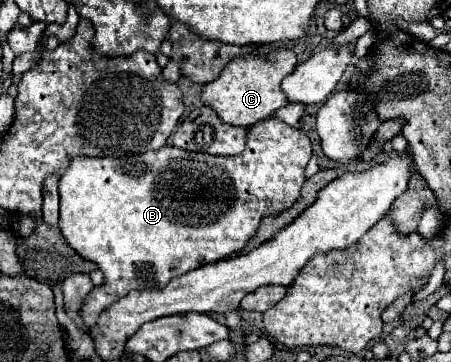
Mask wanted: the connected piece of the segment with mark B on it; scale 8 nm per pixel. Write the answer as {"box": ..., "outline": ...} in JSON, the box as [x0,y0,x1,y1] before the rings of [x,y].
{"box":[58,119,312,327],"outline":[[[266,119],[248,129],[246,143],[246,149],[234,157],[162,147],[158,153],[148,151],[122,159],[74,157],[70,161],[66,173],[58,181],[58,227],[66,245],[86,261],[94,261],[106,277],[106,283],[92,289],[80,305],[80,317],[86,327],[92,327],[106,307],[132,289],[162,287],[174,277],[242,251],[256,233],[262,217],[270,215],[270,211],[282,211],[298,199],[306,181],[304,167],[312,155],[306,133],[278,119]]]}

